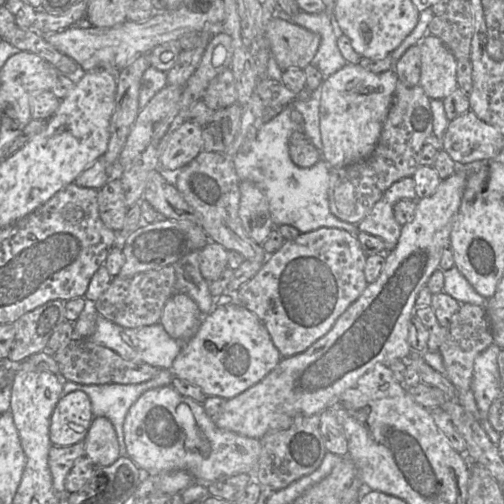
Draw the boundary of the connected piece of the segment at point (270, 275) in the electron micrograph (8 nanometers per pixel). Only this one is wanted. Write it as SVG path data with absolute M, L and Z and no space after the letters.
M321 227L307 233L300 233L294 240L285 240L279 250L268 256L259 272L238 289L237 299L239 303L243 304L244 307L254 313L261 320L268 330L268 333L282 358L291 357L304 352L318 339L326 335L331 330L339 316L362 294L368 284L364 274L366 259L367 256L363 252L356 235L344 229Z

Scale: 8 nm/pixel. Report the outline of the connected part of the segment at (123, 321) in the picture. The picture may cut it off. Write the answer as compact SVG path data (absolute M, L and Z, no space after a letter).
M172 265L138 273L128 278L115 276L98 300L88 303L90 308L94 308L99 315L122 327L149 326L160 323L164 306L175 293L175 282L175 269Z

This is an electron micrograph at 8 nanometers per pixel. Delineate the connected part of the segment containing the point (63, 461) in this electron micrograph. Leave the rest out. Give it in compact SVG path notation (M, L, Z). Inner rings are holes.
M84 441L71 446L52 445L49 451L49 468L52 485L56 495L62 501L67 496L65 479L75 462L85 455Z

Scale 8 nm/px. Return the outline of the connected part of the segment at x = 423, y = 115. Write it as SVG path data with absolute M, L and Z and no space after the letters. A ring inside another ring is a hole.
M398 80L393 102L374 152L350 165L331 168L328 200L331 213L342 221L358 224L372 210L384 192L396 181L413 176L420 167L420 153L433 132L430 98L421 85L407 87Z

